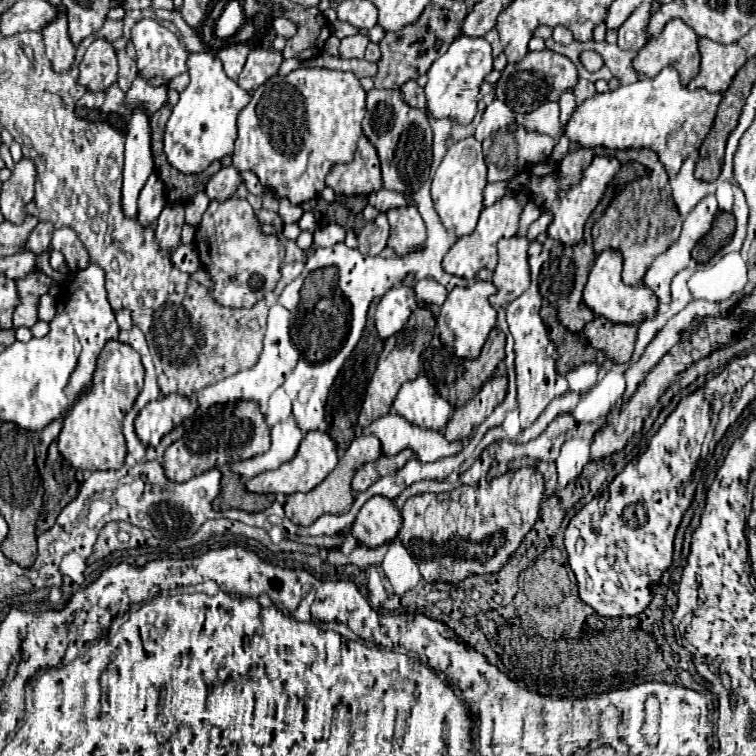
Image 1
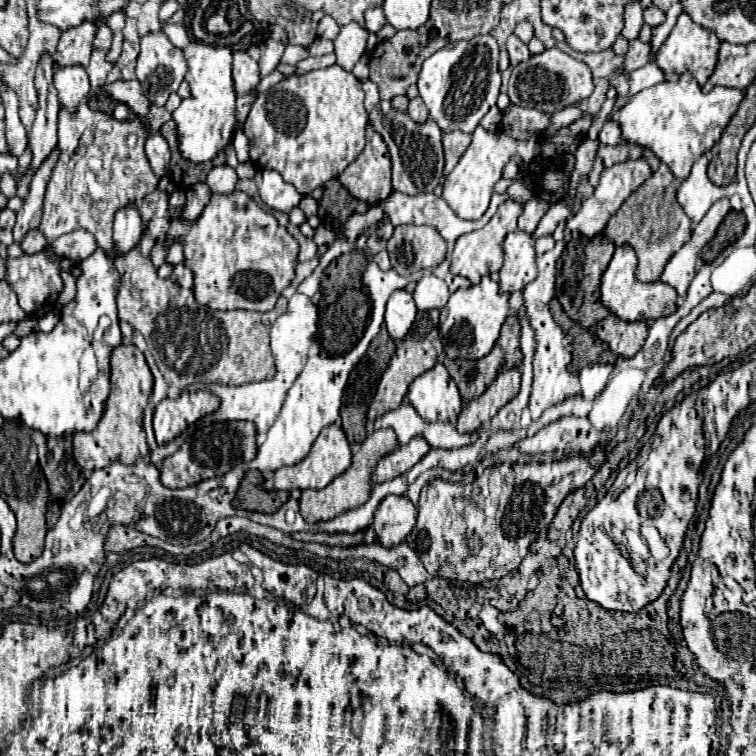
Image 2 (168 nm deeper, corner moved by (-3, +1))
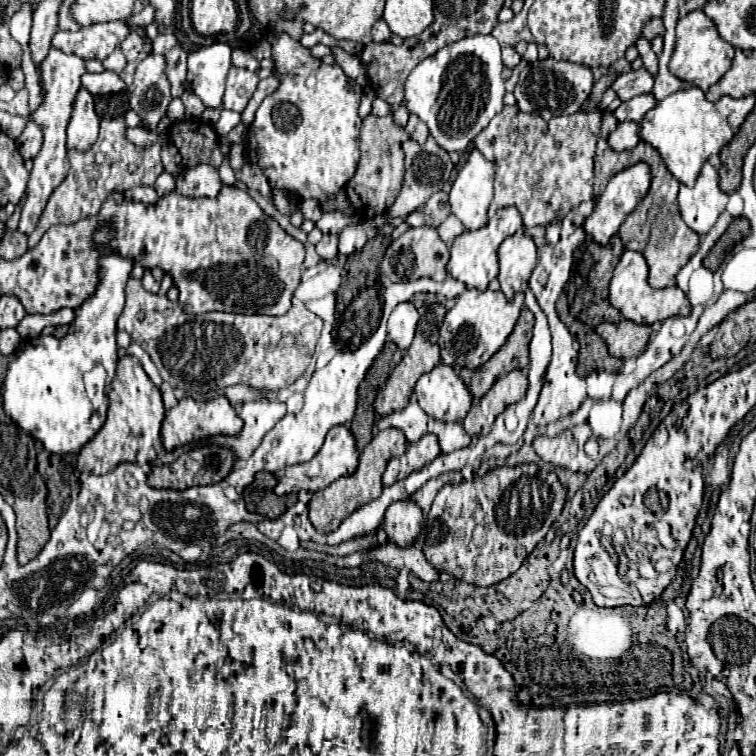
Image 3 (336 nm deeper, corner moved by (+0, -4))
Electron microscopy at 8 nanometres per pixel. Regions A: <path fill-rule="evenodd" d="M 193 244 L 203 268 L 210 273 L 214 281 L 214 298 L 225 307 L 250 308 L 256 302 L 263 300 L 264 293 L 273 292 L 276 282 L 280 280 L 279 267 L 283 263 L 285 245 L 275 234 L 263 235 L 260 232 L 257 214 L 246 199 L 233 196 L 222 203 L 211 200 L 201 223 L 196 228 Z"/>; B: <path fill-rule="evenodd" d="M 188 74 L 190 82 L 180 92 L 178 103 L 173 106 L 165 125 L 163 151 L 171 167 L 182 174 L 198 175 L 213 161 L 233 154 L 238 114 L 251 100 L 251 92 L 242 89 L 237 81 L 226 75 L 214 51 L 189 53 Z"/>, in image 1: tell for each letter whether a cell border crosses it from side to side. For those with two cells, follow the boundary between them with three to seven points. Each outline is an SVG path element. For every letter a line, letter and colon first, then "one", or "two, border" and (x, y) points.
A: one
B: one

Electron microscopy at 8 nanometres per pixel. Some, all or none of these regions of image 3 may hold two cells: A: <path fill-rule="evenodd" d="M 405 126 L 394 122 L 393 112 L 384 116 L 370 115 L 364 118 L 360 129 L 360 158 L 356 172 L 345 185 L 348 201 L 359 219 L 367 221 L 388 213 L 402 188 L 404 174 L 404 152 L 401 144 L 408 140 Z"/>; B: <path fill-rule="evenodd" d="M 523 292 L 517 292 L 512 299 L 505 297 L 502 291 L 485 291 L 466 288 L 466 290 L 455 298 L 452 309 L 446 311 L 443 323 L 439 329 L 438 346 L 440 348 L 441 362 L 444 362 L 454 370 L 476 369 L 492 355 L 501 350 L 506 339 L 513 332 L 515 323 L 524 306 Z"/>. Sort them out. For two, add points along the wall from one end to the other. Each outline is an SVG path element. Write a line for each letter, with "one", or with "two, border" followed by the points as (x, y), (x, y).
A: one
B: one

